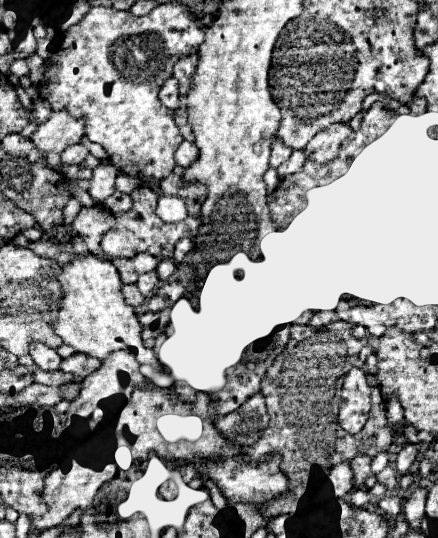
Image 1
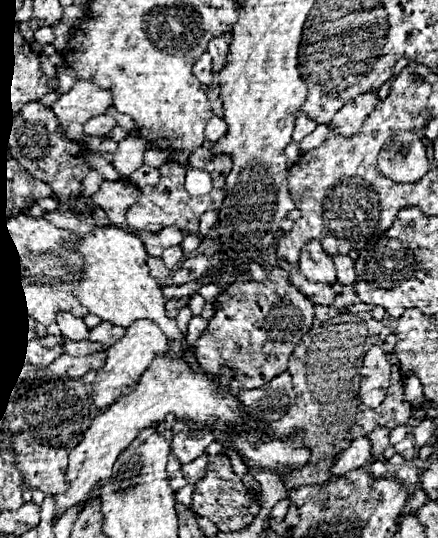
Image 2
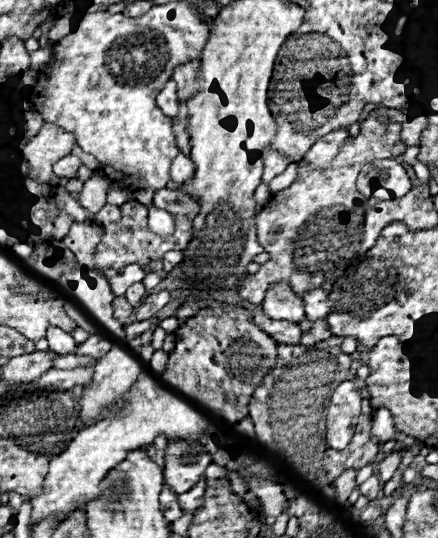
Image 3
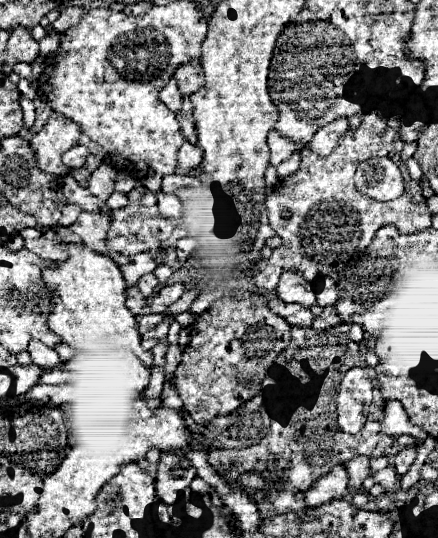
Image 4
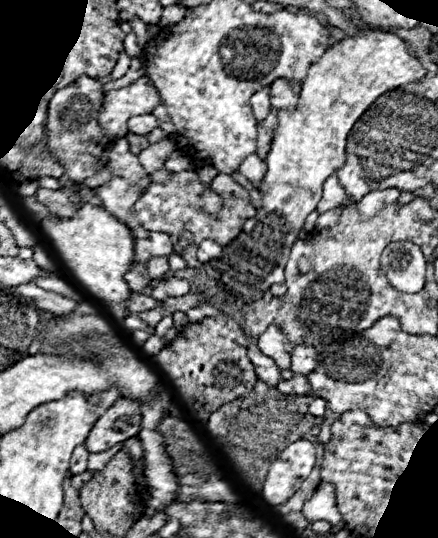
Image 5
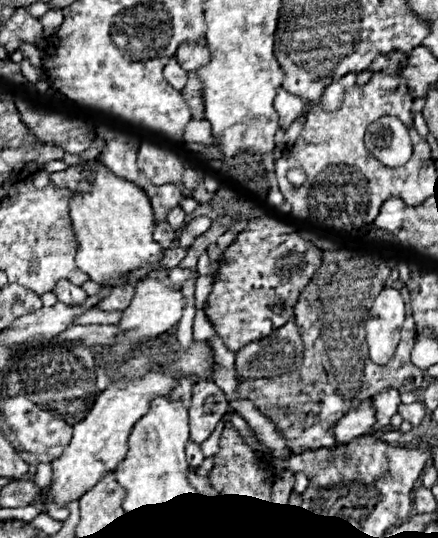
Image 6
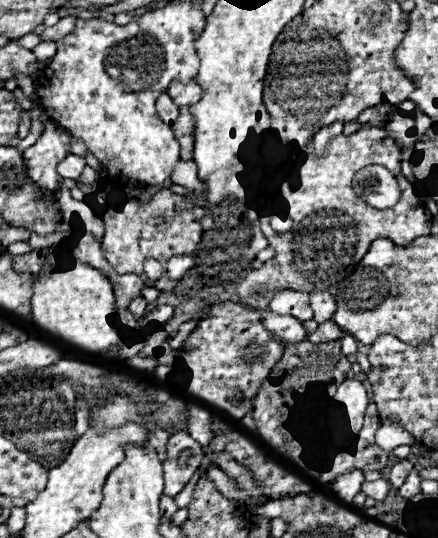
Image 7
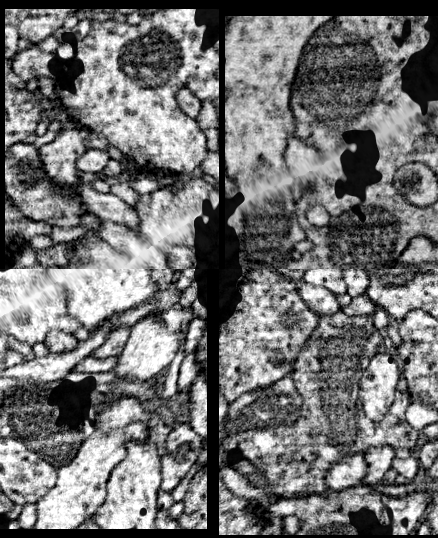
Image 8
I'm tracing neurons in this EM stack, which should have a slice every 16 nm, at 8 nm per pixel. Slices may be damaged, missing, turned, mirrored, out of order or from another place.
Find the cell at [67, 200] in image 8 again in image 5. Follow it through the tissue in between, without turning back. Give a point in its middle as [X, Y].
[74, 110]

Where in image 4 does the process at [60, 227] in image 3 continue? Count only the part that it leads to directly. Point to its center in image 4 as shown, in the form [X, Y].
[71, 213]

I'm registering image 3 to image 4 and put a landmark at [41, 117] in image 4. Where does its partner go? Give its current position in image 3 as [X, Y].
[32, 128]

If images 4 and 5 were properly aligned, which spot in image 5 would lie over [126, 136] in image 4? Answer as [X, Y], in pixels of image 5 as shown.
[202, 123]

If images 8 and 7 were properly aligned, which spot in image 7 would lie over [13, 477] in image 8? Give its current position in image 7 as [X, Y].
[1, 480]

